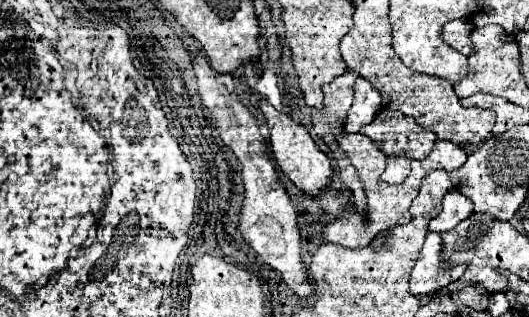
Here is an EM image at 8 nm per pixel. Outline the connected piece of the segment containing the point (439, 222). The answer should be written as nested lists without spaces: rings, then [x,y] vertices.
[[[454,189],[452,193],[448,193],[444,197],[444,209],[440,211],[438,217],[434,217],[428,225],[430,231],[434,233],[444,233],[450,231],[452,227],[456,227],[460,221],[464,221],[466,217],[470,217],[470,213],[474,211],[472,201],[468,197],[464,197],[458,189]]]

